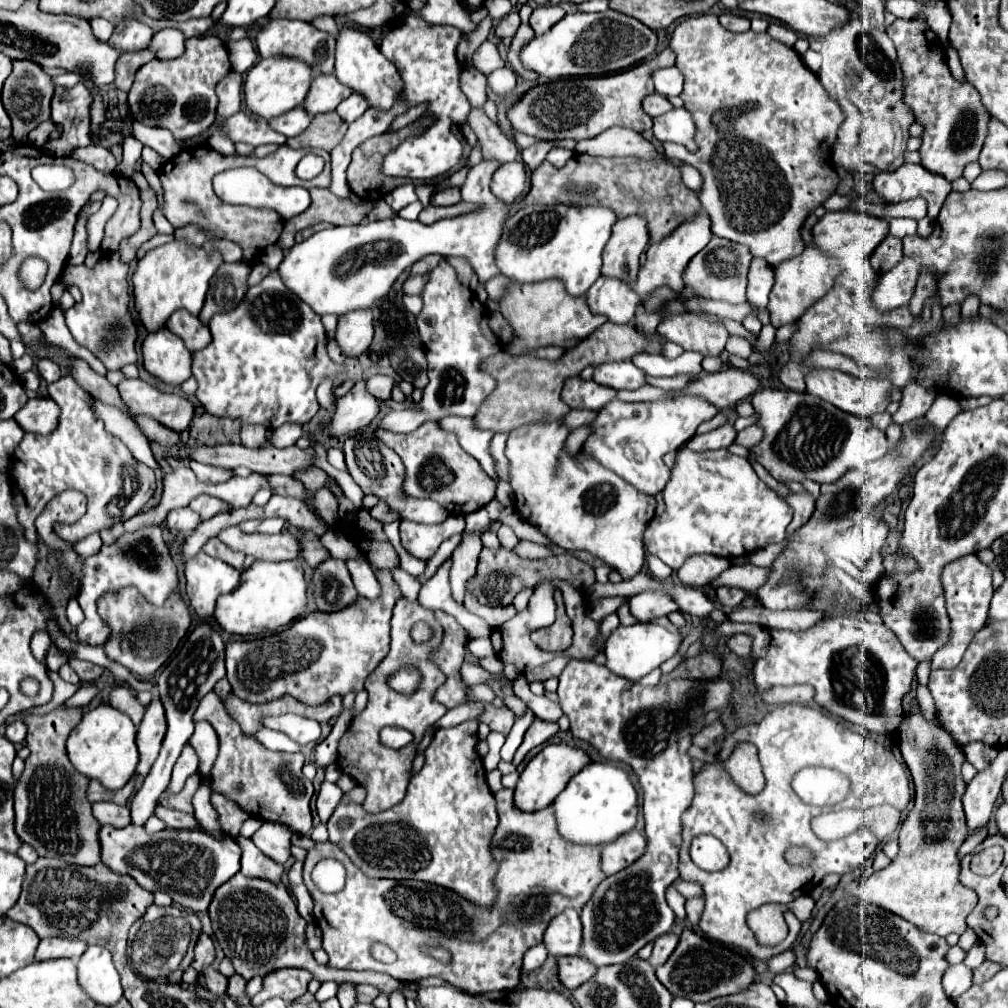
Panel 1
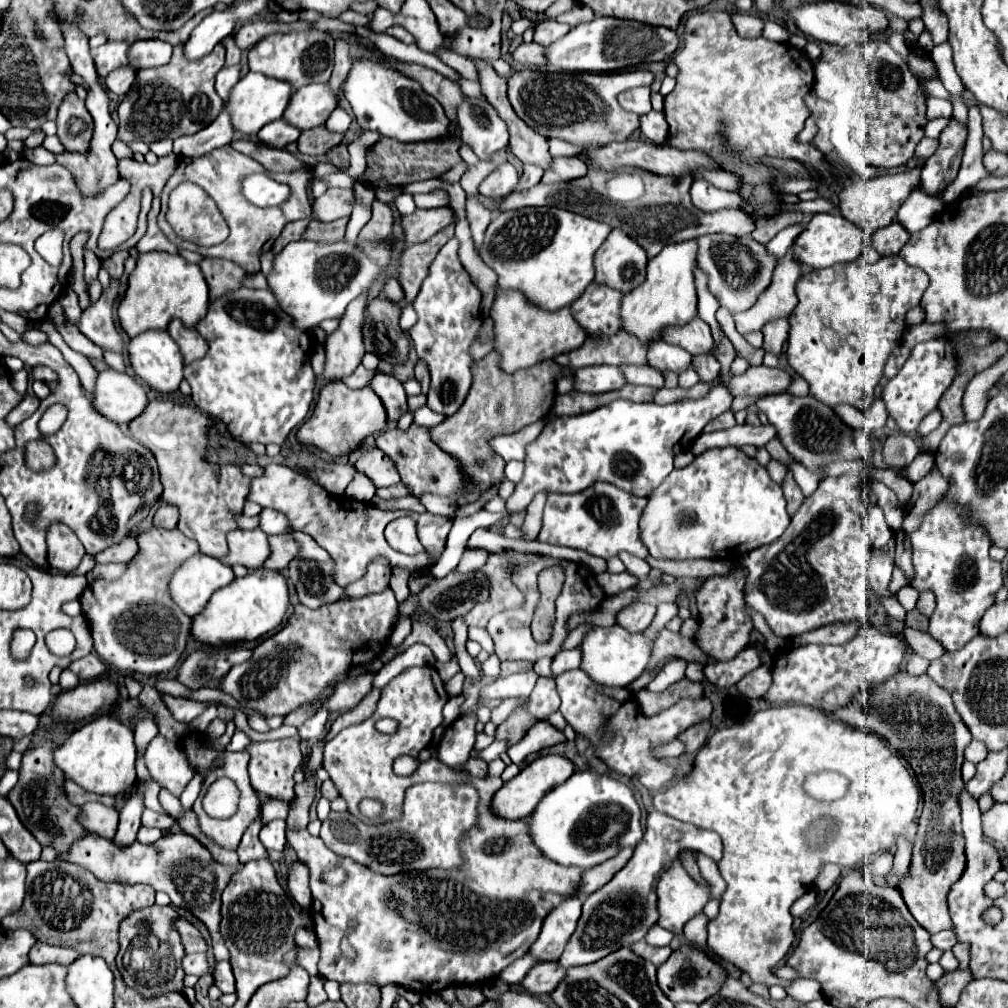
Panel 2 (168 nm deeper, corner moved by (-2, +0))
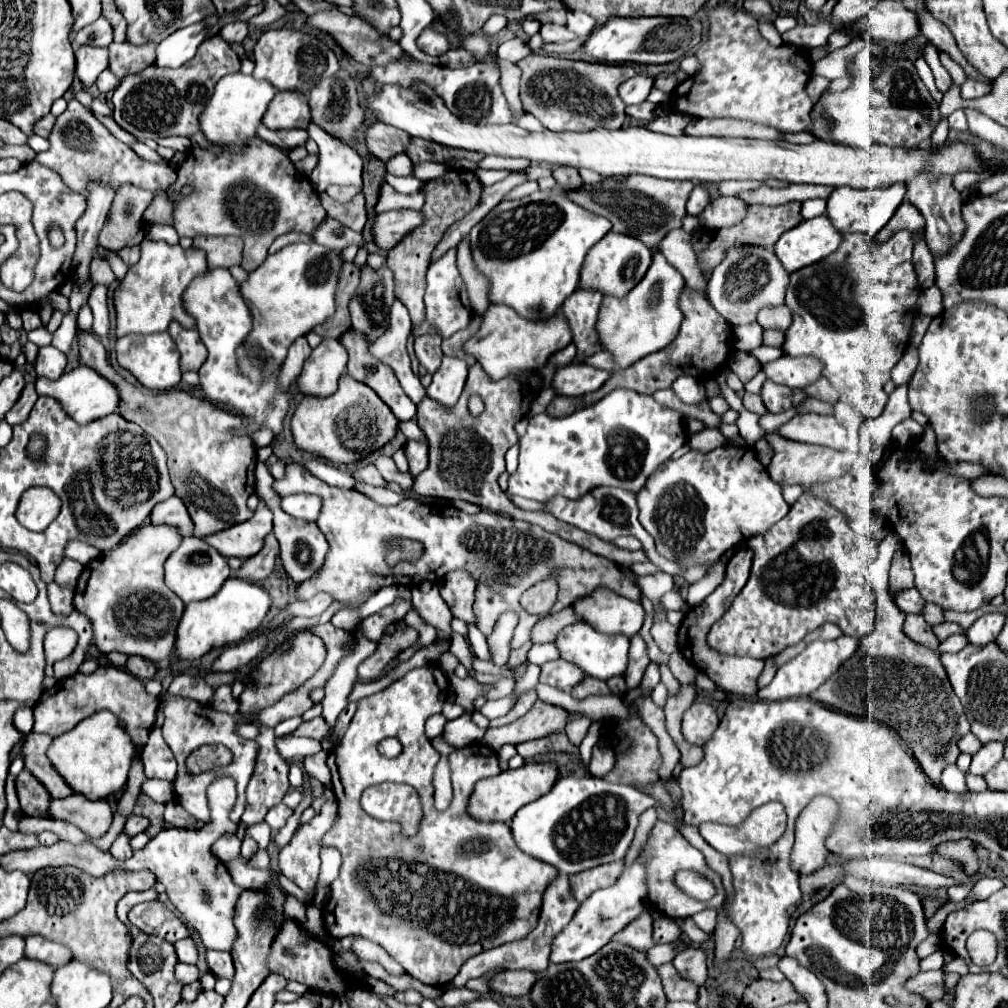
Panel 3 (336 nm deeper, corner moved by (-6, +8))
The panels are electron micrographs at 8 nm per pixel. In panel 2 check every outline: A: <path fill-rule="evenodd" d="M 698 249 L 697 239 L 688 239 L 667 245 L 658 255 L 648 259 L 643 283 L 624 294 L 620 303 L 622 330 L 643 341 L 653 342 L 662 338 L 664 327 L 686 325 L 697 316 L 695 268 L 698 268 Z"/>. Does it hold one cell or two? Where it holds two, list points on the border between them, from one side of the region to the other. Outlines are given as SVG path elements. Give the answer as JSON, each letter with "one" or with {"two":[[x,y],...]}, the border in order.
{"A":"one"}

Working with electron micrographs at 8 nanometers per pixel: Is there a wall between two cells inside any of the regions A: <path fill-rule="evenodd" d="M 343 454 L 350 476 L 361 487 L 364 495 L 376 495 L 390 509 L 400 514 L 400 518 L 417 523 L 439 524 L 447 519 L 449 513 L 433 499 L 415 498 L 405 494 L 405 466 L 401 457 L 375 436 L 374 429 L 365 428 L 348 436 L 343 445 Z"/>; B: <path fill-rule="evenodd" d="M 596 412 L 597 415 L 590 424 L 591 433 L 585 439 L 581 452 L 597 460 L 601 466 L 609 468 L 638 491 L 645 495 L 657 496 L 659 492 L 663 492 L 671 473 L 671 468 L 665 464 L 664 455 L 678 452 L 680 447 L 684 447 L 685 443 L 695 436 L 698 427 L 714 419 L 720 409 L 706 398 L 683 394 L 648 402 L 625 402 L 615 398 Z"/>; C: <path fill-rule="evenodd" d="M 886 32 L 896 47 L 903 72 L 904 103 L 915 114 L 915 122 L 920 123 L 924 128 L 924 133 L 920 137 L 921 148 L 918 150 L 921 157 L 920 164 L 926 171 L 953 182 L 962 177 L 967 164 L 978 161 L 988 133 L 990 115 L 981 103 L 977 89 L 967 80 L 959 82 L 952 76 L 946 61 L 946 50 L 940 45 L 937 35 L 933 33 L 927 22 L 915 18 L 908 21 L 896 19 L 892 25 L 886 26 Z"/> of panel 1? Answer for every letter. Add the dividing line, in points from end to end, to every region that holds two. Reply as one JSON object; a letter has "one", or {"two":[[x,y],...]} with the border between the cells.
{"A":"one","B":"one","C":"one"}

